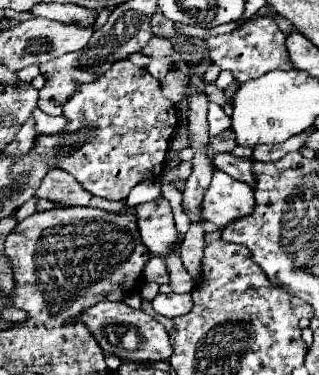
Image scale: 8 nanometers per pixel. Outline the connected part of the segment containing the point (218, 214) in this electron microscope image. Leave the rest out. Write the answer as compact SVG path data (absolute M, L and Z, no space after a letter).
M216 170L212 184L204 192L202 200L202 218L218 226L226 226L254 208L252 186L246 182L236 182L228 174Z

